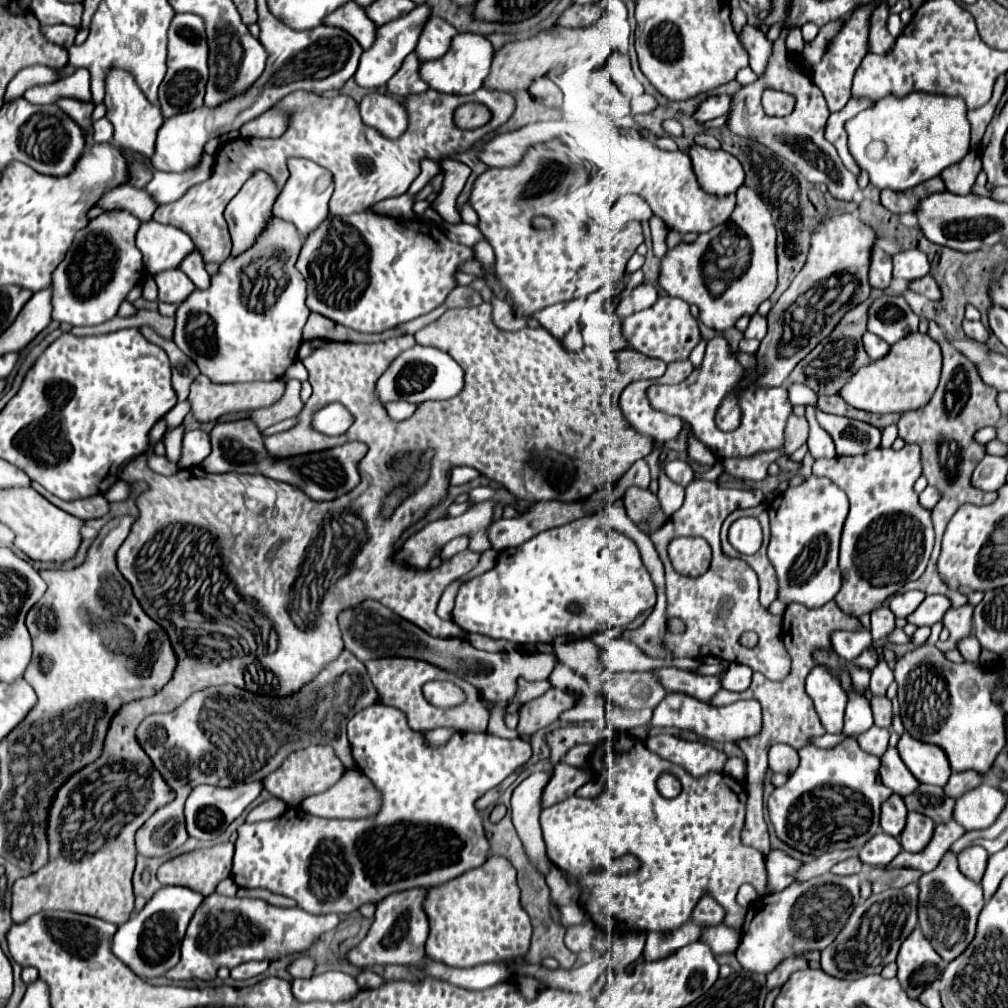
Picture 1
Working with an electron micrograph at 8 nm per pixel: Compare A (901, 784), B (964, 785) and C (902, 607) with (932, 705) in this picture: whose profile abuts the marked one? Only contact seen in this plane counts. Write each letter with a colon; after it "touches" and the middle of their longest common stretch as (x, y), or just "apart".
A: apart
B: touches (970, 770)
C: apart

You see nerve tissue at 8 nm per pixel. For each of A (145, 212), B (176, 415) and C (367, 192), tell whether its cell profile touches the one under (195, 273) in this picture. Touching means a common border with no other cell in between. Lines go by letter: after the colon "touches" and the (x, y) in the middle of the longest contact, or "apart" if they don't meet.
A: apart
B: apart
C: touches (201, 256)

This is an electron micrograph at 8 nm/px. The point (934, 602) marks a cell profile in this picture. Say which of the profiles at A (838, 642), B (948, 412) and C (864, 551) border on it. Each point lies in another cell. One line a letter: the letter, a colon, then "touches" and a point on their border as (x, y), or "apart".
A: apart
B: touches (943, 596)
C: apart

